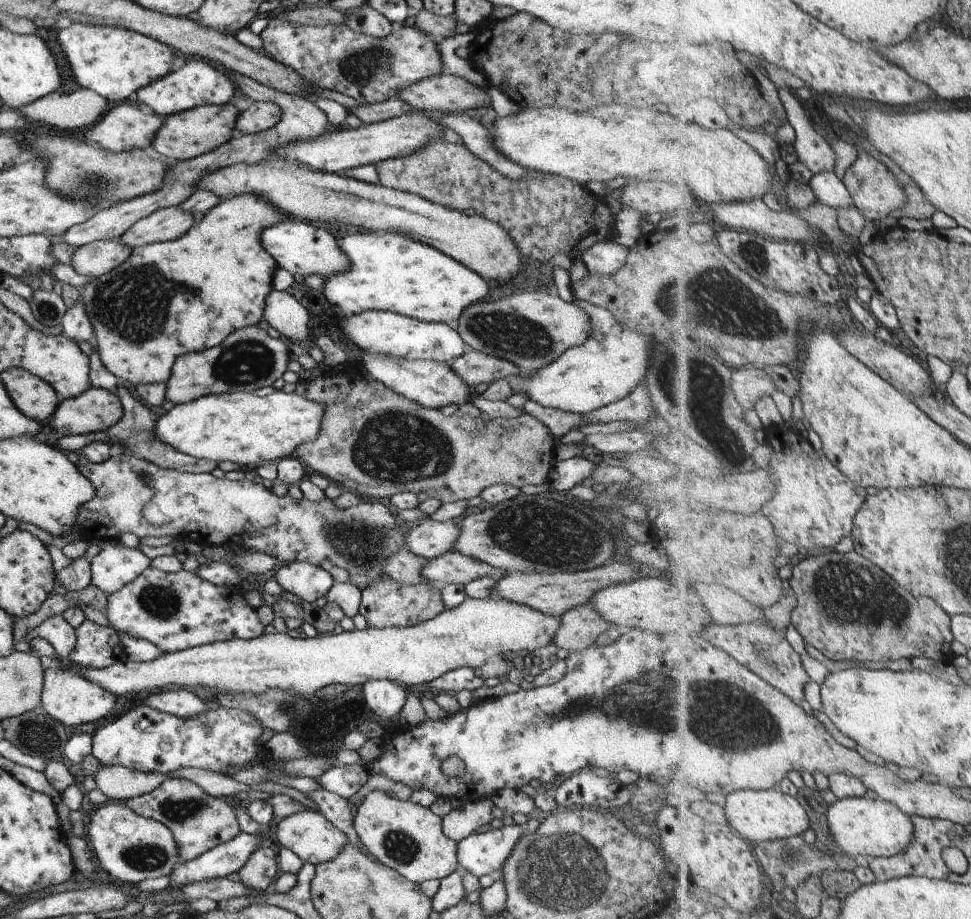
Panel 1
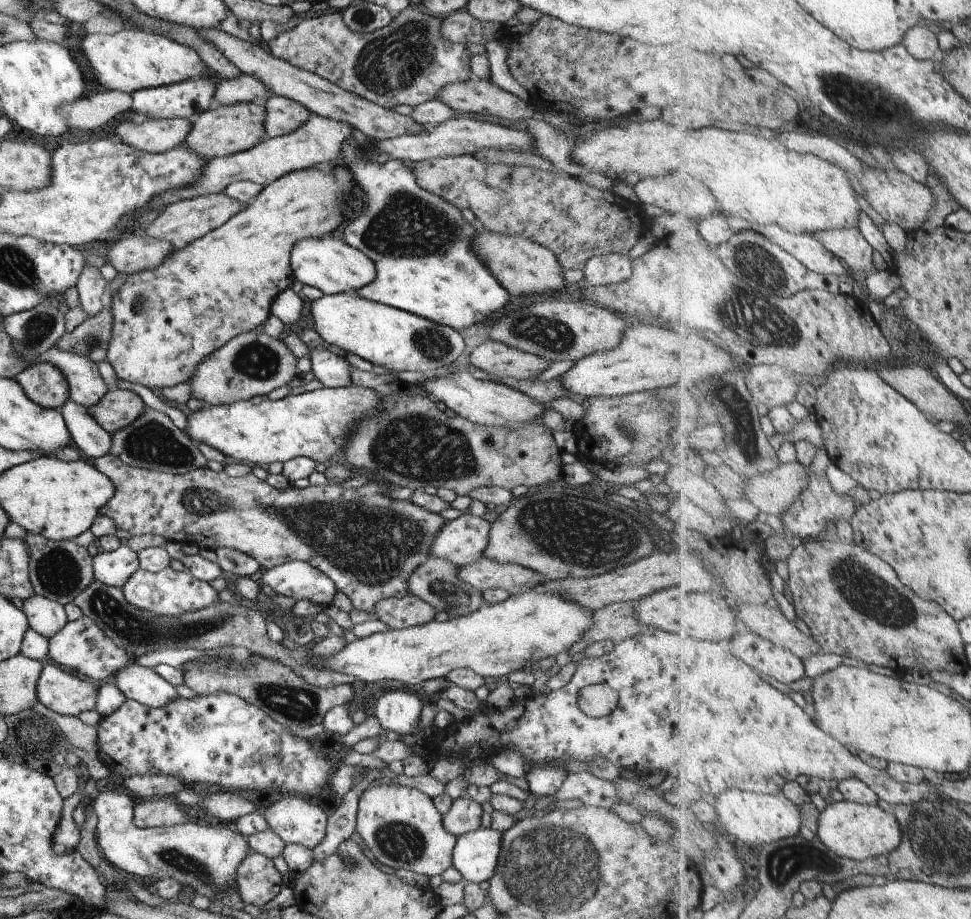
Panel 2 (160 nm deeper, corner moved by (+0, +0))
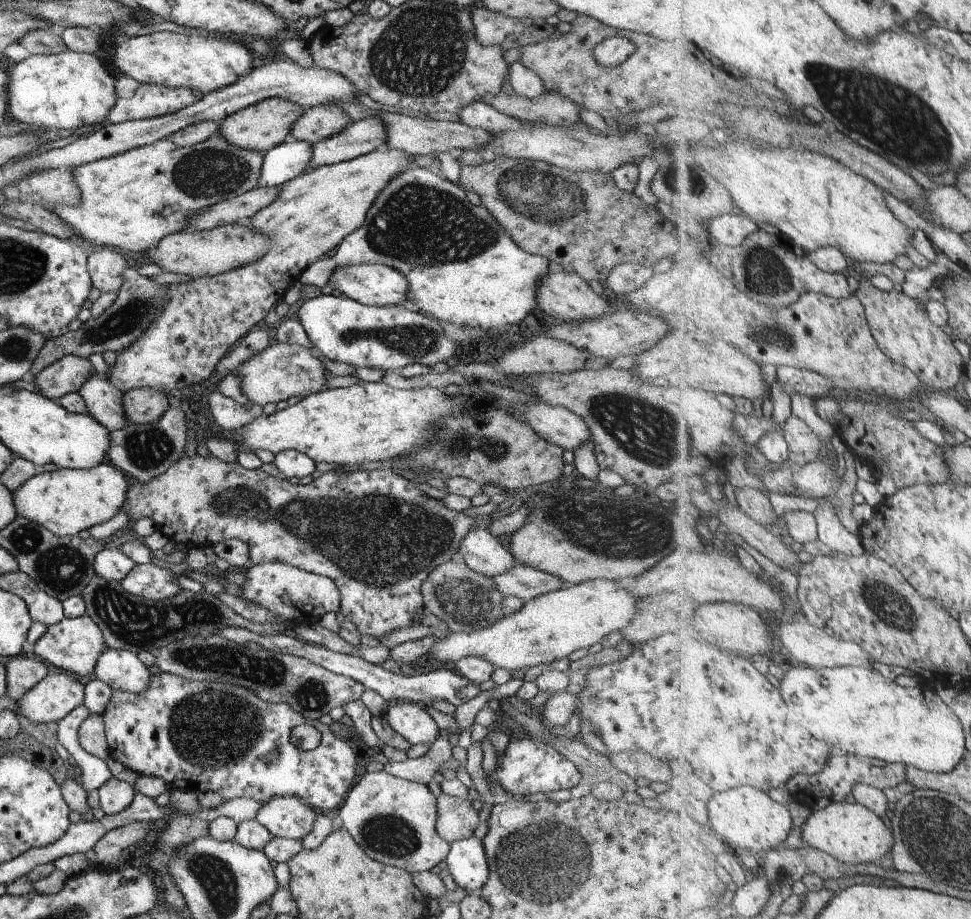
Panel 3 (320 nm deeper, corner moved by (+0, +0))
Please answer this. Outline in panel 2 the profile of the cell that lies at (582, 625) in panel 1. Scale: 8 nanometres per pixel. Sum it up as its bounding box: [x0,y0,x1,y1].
[582,601,643,645]

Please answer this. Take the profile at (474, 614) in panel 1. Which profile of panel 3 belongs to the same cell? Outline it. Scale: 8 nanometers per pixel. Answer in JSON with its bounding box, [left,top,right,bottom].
[426,579,635,675]

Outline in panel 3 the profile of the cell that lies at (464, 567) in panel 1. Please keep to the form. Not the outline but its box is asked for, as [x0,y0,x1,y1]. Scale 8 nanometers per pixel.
[489,564,566,602]

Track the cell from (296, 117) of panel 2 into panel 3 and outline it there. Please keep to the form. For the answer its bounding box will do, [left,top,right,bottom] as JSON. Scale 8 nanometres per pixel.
[289,104,352,143]

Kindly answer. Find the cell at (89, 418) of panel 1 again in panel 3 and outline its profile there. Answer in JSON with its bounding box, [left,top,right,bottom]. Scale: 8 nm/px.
[122,387,168,424]

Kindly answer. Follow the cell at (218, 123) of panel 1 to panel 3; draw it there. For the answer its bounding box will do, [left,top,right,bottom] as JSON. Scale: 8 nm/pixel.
[217,98,305,153]

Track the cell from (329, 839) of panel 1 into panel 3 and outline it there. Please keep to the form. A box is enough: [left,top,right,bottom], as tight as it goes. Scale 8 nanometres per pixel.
[254,795,316,840]

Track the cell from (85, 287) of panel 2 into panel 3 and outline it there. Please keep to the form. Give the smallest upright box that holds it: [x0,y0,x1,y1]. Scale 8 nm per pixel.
[86,247,128,293]

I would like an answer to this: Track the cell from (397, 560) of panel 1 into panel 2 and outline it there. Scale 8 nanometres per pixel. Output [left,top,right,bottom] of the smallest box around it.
[407,557,485,618]

